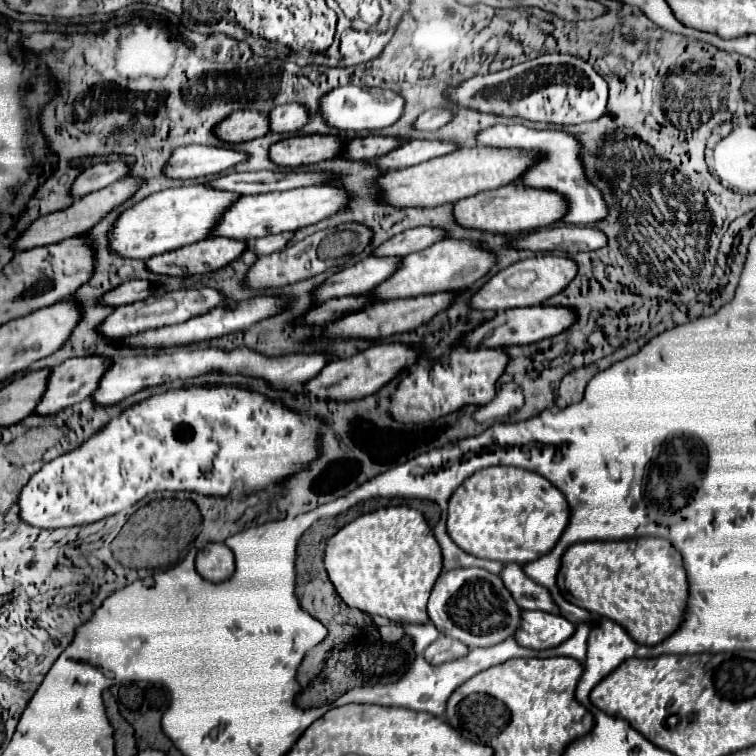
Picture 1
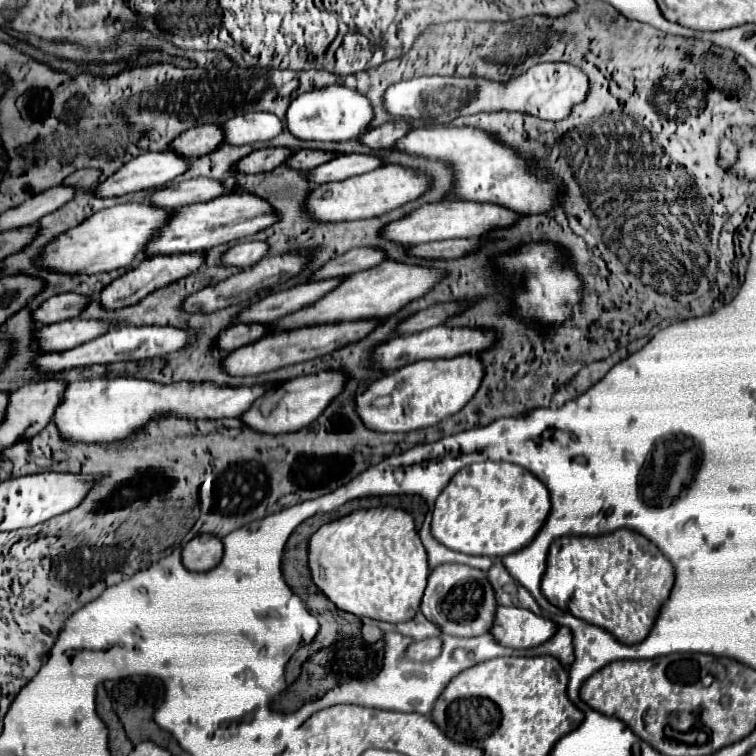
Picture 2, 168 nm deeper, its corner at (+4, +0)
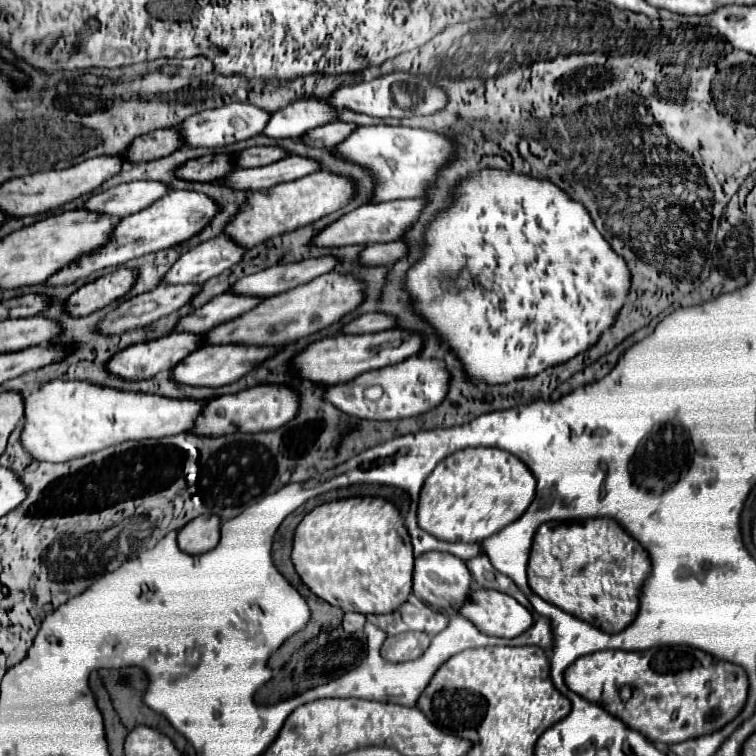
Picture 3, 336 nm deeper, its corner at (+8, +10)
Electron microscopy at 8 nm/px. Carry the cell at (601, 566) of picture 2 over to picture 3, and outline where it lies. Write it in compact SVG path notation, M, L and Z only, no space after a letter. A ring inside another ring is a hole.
M613 518L547 522L533 538L527 574L537 596L603 632L615 634L625 630L639 612L641 586L651 574L651 558L647 548Z

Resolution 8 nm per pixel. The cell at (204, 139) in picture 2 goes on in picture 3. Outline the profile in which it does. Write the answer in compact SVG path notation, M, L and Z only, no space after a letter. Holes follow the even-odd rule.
M165 128L133 140L131 148L127 150L127 156L131 162L149 162L169 156L183 146L185 140L181 140L181 132L177 132L177 128Z

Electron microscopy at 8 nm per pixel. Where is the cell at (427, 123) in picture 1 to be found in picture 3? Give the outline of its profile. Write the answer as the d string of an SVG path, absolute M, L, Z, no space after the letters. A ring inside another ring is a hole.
M331 122L327 126L315 128L307 132L303 138L309 146L327 146L333 148L345 140L345 136L351 136L357 130L357 124L347 124L347 122Z

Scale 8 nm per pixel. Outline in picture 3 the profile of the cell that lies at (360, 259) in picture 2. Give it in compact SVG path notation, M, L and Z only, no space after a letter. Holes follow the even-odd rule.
M319 256L319 258L301 260L295 264L271 266L267 270L261 270L257 274L237 280L233 286L233 292L269 298L269 296L281 294L285 290L297 288L321 274L327 274L327 272L335 270L337 264L339 264L337 256Z

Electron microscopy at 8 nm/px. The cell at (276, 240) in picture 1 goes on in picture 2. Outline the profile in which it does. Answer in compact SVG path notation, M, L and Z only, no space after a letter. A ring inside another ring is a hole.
M243 242L231 246L223 256L221 256L221 266L229 268L251 268L255 266L261 258L267 256L267 244L265 242Z

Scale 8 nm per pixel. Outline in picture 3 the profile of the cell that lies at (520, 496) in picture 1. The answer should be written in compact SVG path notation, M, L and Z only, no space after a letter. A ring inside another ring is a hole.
M465 448L447 456L421 488L417 520L431 536L447 542L483 542L519 520L535 498L537 480L517 456L499 448Z

